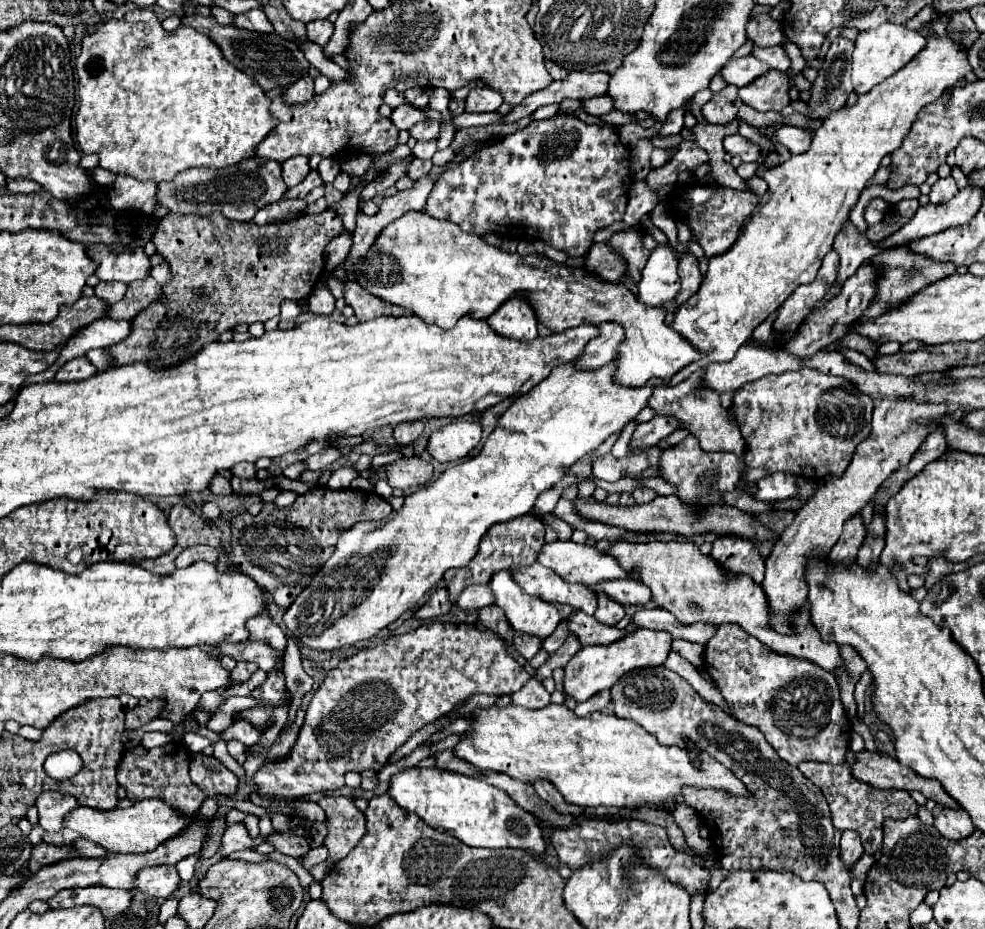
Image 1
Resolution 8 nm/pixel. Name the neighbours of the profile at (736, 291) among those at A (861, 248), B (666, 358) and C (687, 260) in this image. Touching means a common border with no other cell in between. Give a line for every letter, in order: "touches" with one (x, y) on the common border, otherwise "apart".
A: touches (838, 233)
B: touches (691, 345)
C: touches (691, 296)

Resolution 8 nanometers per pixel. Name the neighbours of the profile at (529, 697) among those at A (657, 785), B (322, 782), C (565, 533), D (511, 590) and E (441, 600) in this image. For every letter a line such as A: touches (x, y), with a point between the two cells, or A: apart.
A: touches (530, 708)
B: touches (522, 687)
C: apart
D: apart
E: apart

